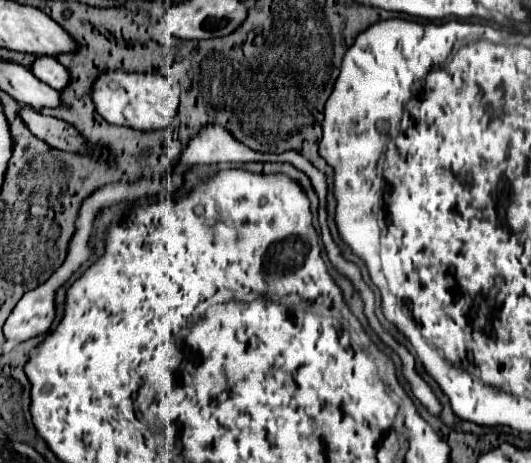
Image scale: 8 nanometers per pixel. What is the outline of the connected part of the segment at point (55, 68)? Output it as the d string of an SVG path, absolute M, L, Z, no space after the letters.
M36 57L36 61L32 63L30 71L40 81L44 81L46 85L50 85L56 91L60 91L68 83L68 79L70 79L66 67L62 67L56 57Z

